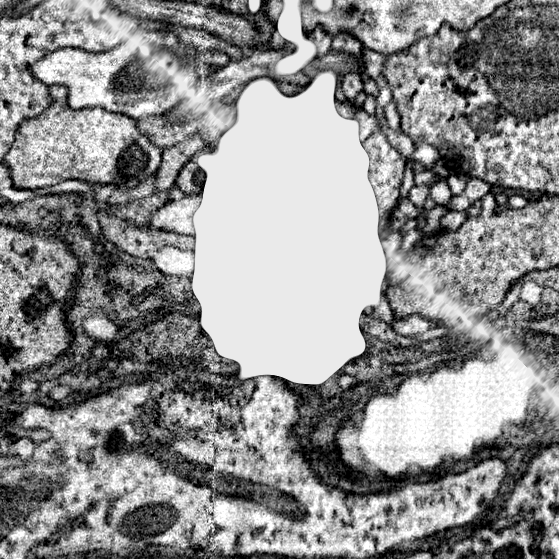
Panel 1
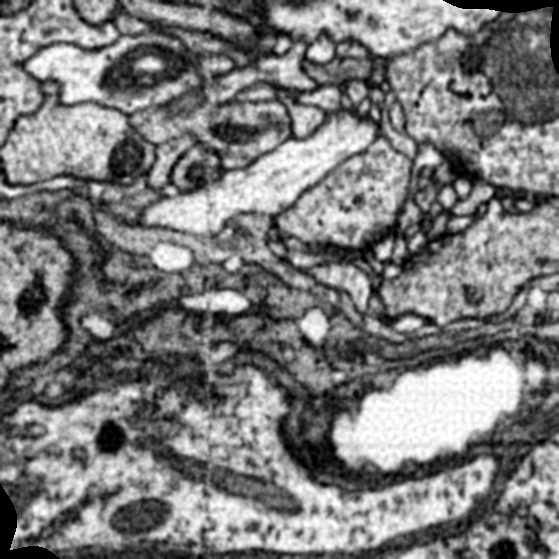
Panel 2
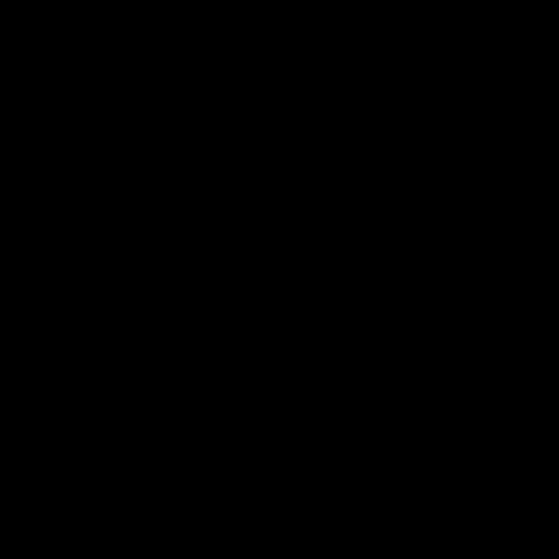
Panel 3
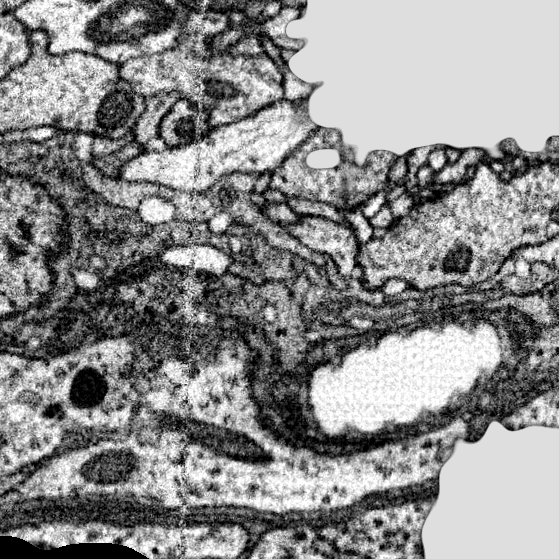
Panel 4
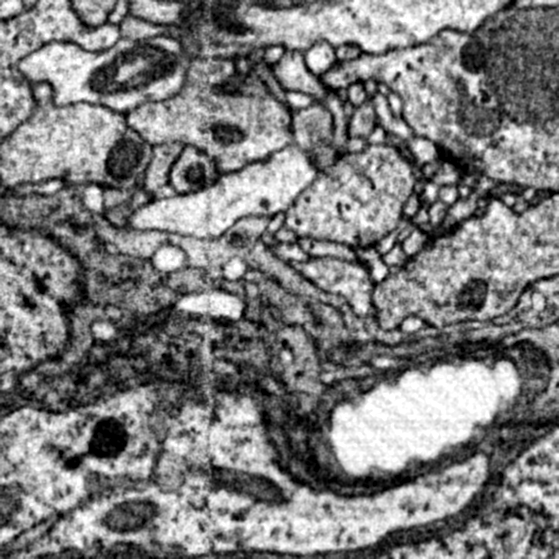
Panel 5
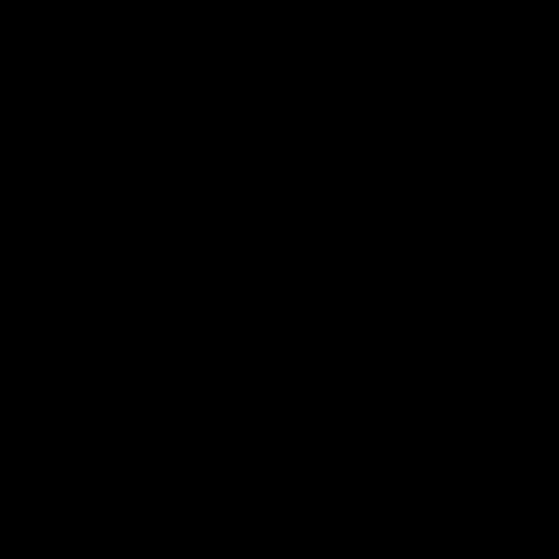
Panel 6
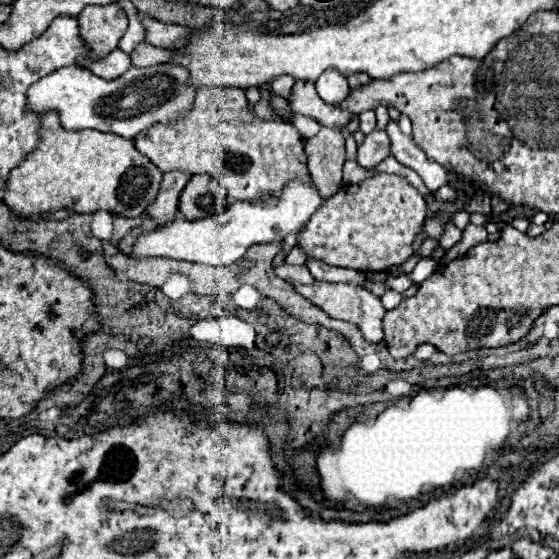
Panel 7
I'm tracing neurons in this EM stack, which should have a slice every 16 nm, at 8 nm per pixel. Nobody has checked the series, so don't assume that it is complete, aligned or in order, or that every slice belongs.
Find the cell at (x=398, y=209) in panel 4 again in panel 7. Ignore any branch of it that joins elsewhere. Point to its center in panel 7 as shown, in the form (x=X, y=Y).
(x=425, y=268)

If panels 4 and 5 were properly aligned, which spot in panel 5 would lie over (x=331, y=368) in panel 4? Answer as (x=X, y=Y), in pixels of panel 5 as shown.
(x=351, y=408)

